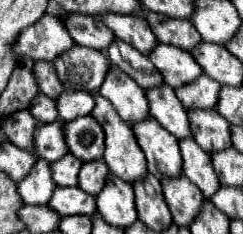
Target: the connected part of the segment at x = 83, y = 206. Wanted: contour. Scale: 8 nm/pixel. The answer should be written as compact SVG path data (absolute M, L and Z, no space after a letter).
M61 186L55 190L55 196L51 196L53 210L57 210L61 216L73 216L73 214L87 214L93 216L97 210L97 198L79 186Z

